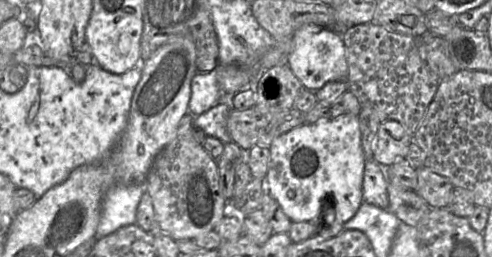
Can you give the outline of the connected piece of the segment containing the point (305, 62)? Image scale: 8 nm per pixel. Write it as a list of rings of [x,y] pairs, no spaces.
[[[306,24],[292,35],[292,48],[287,55],[286,65],[301,81],[304,88],[318,91],[326,83],[348,80],[348,63],[343,37],[329,27]]]

